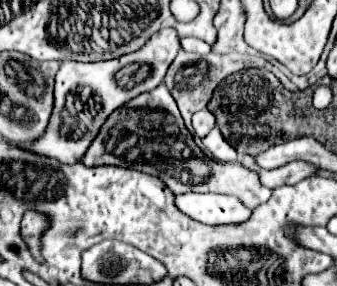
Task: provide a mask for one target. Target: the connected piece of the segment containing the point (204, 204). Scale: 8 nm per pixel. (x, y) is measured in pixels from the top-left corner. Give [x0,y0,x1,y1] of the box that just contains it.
[176,194,250,224]

